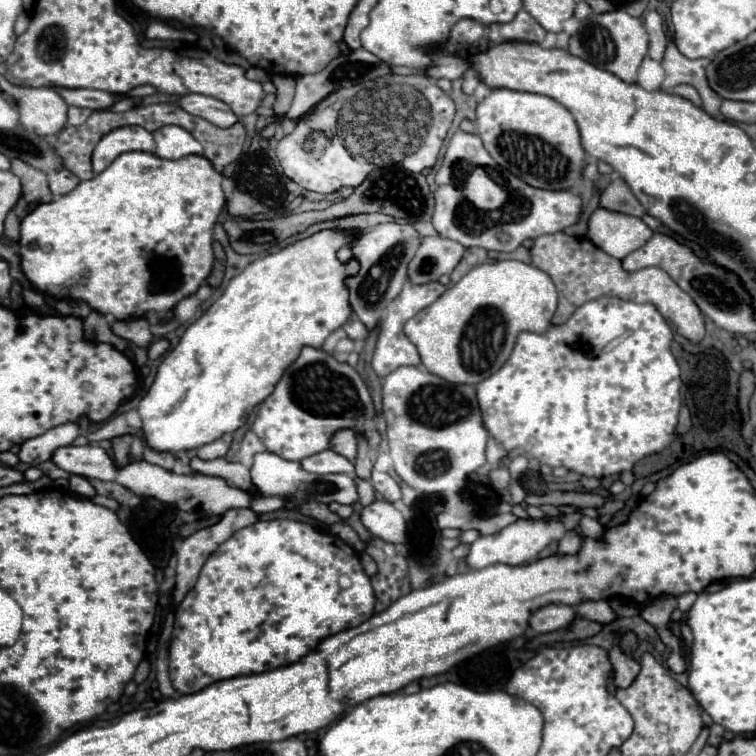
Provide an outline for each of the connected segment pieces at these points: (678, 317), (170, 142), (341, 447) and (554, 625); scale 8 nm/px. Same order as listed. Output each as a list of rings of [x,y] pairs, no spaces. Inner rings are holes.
[[[564,232],[546,234],[534,240],[530,248],[532,266],[544,270],[556,284],[558,290],[558,308],[552,316],[552,324],[564,324],[576,308],[584,302],[594,300],[598,296],[618,296],[630,302],[650,302],[654,304],[666,322],[684,338],[692,342],[700,342],[704,338],[704,318],[696,302],[680,290],[680,286],[660,268],[642,268],[636,272],[626,272],[618,258],[608,256],[604,250],[594,246],[588,238],[568,236]]]
[[[164,126],[154,132],[156,140],[156,156],[166,158],[166,160],[178,160],[188,154],[204,156],[204,150],[198,140],[192,138],[190,132],[186,132],[180,126]]]
[[[338,430],[330,440],[330,450],[352,462],[356,458],[356,434],[352,430]]]
[[[548,604],[532,612],[528,624],[534,632],[554,632],[560,628],[566,628],[576,618],[576,612],[572,606],[566,604]]]

